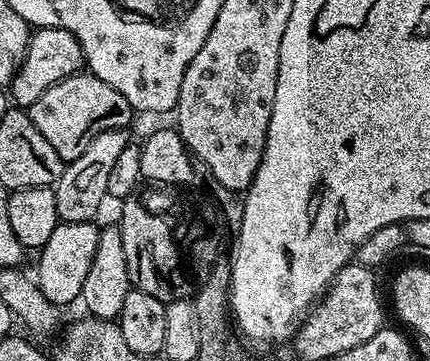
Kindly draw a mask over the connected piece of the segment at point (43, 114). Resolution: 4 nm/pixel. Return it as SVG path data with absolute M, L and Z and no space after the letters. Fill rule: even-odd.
M88 71L74 74L59 83L55 83L39 99L27 109L29 117L39 127L39 135L55 147L55 155L59 155L62 161L68 163L79 159L87 147L99 134L106 133L112 129L124 129L135 117L135 110L115 87L103 83L103 79L93 76Z

